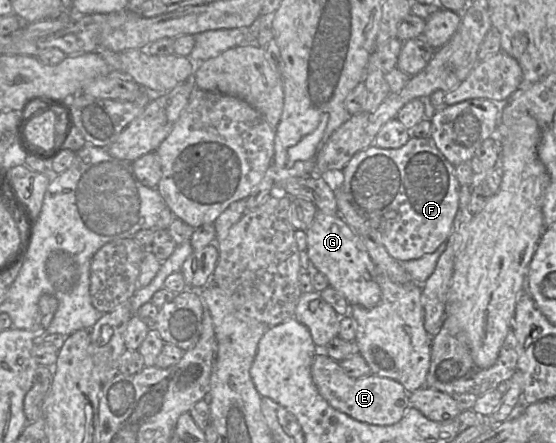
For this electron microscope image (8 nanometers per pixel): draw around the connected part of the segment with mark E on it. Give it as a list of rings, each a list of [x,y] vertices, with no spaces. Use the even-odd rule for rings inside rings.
[[[322,351],[315,354],[310,371],[320,396],[332,408],[359,422],[378,426],[393,425],[401,420],[409,407],[408,393],[397,381],[371,373],[361,378],[349,377],[337,361]]]

